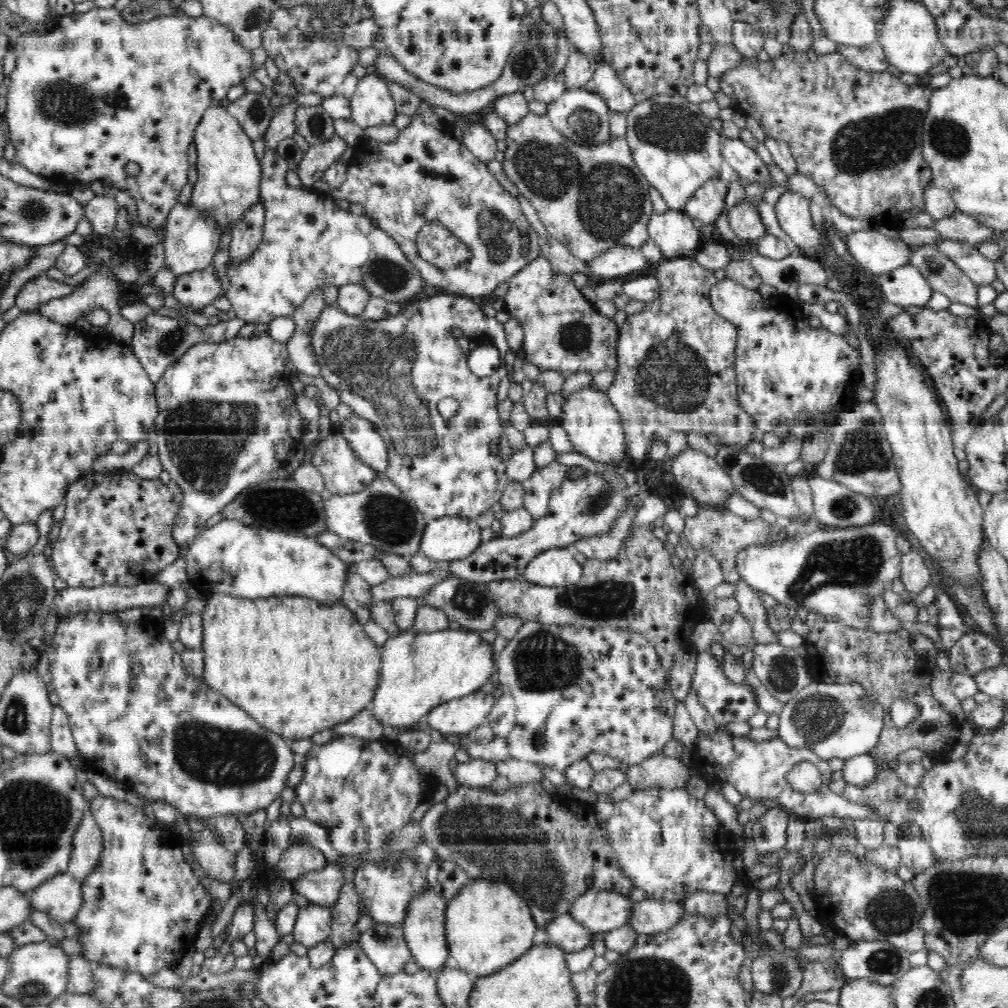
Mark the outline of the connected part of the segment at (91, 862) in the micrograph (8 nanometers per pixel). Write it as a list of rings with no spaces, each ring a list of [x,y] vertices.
[[[86,810],[78,830],[74,832],[72,854],[70,854],[67,872],[75,880],[82,882],[98,866],[103,848],[102,829],[100,829],[90,811]]]

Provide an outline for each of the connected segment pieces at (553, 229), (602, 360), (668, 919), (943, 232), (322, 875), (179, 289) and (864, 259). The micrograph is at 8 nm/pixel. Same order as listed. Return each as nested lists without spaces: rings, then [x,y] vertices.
[[[530,110],[519,124],[508,125],[506,134],[502,162],[504,174],[537,210],[552,241],[558,240],[576,258],[589,262],[618,246],[641,249],[649,239],[647,226],[655,213],[649,195],[651,184],[643,178],[641,170],[634,163],[632,150],[625,138],[610,136],[598,146],[582,146],[560,134],[547,115],[536,115]]]
[[[539,257],[529,262],[518,274],[508,280],[508,290],[503,299],[504,310],[510,317],[517,318],[524,332],[523,344],[520,348],[524,360],[536,365],[540,370],[556,370],[568,375],[588,371],[593,375],[600,370],[617,372],[617,343],[619,329],[614,319],[601,315],[580,290],[576,289],[572,275],[555,273],[550,261]]]
[[[645,898],[641,901],[632,899],[632,910],[630,910],[629,925],[639,934],[655,936],[670,931],[676,924],[680,922],[680,918],[684,916],[685,908],[678,902],[668,902],[667,900],[654,900],[653,898]]]
[[[956,211],[954,214],[935,220],[934,230],[944,239],[969,242],[978,245],[981,242],[992,242],[1000,230],[980,224],[971,214]]]
[[[327,864],[320,870],[306,872],[294,879],[292,888],[293,892],[305,896],[310,903],[331,907],[348,880],[348,874],[344,874],[338,865]]]
[[[194,270],[190,274],[177,277],[173,295],[180,304],[196,312],[204,306],[210,306],[218,296],[221,296],[220,285],[220,280],[212,270]]]
[[[860,230],[844,237],[848,253],[873,275],[892,272],[900,266],[910,265],[914,248],[901,239],[892,239],[878,230]]]

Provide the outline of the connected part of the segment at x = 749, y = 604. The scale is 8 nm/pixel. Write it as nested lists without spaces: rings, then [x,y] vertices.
[[[740,578],[733,596],[740,605],[739,612],[752,625],[754,646],[756,644],[770,644],[770,642],[778,643],[777,633],[768,627],[768,609],[764,606],[761,592],[752,588]]]

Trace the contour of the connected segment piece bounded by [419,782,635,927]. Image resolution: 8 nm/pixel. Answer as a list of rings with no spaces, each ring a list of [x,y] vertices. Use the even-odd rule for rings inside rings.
[[[540,783],[525,784],[510,787],[506,790],[505,793],[499,794],[496,791],[488,788],[482,787],[470,787],[459,785],[454,792],[449,792],[448,797],[440,802],[435,803],[430,806],[428,810],[426,810],[426,814],[422,816],[422,820],[420,820],[419,826],[422,830],[422,840],[427,845],[430,845],[436,851],[438,857],[442,857],[443,859],[452,861],[456,863],[460,867],[460,869],[466,871],[468,876],[471,879],[486,879],[492,880],[493,882],[504,882],[506,884],[511,885],[515,891],[522,895],[522,898],[526,899],[530,904],[532,916],[536,921],[536,925],[538,927],[546,927],[550,920],[554,920],[554,918],[558,917],[558,914],[569,913],[570,908],[572,908],[572,904],[574,904],[574,900],[578,898],[578,896],[586,893],[588,888],[593,888],[600,892],[600,890],[620,893],[621,895],[627,896],[631,895],[632,890],[634,890],[635,886],[632,884],[631,880],[628,880],[620,870],[620,867],[617,865],[615,854],[613,854],[612,847],[609,845],[607,841],[607,836],[604,828],[602,828],[595,817],[595,805],[592,804],[582,804],[575,797],[560,797],[559,795],[554,795],[550,791],[546,791]]]

